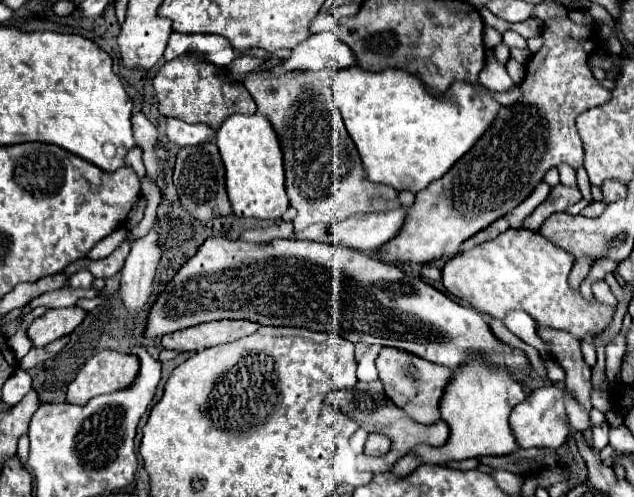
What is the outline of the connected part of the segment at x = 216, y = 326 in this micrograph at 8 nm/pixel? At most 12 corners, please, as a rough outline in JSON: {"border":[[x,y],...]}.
{"border":[[210,321],[164,335],[164,349],[202,351],[252,335],[254,321]]}

